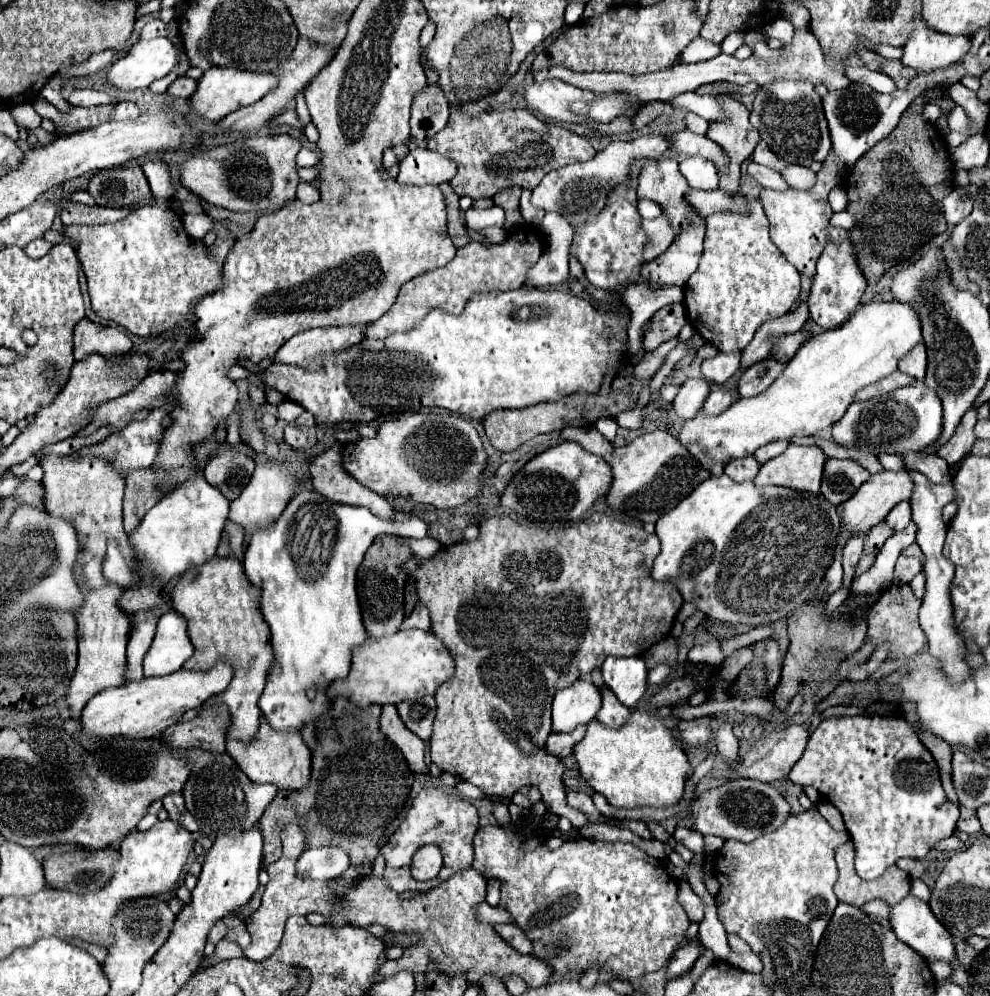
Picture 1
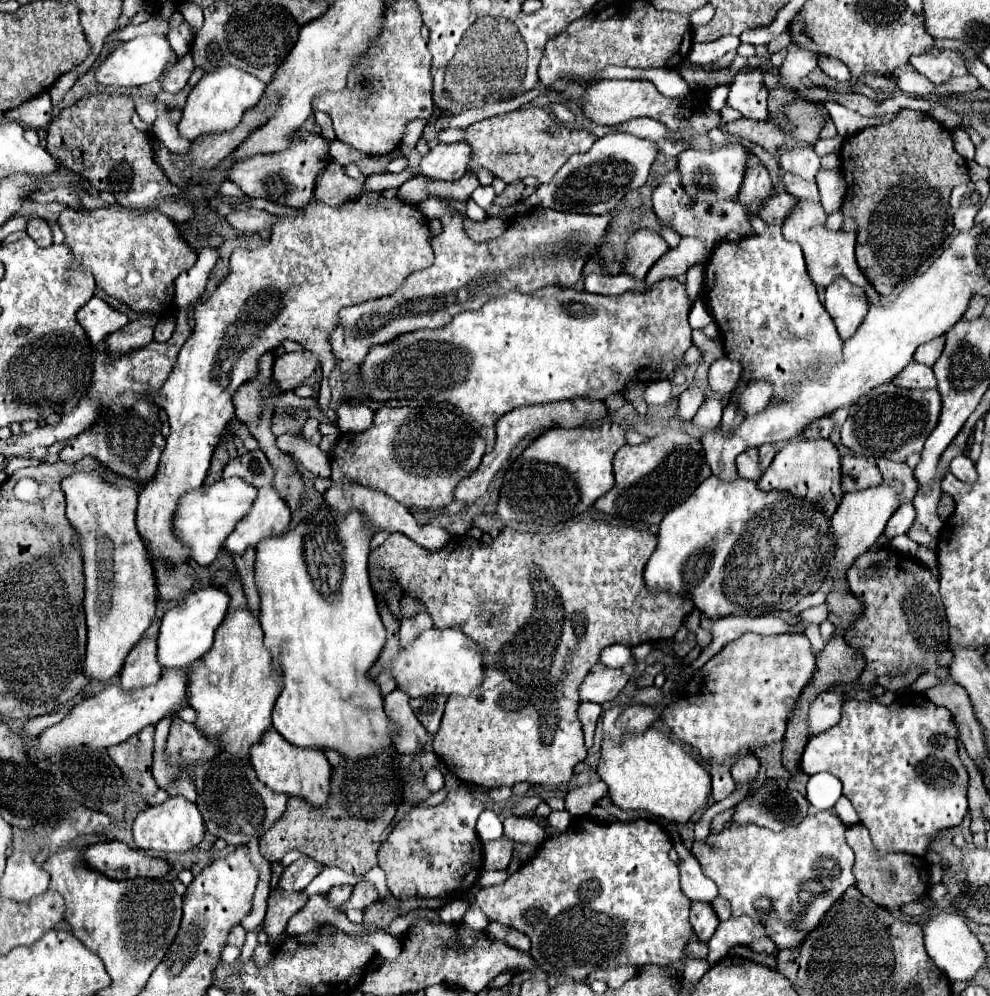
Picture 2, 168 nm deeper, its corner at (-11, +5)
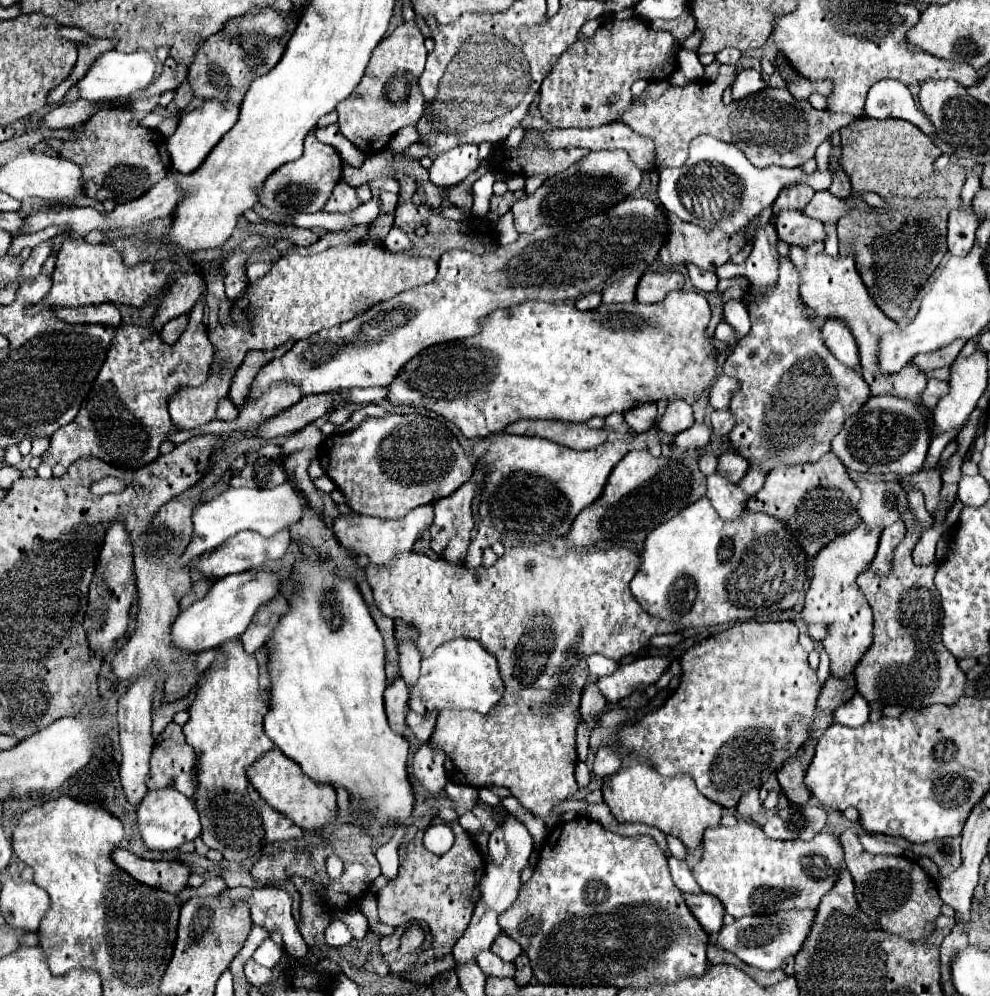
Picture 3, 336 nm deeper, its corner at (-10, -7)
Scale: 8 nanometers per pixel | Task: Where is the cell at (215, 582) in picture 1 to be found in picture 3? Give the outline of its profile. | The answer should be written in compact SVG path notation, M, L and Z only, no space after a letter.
M238 638L228 640L220 648L220 656L206 670L206 678L198 690L198 696L188 710L190 720L184 726L186 742L196 750L198 756L198 788L194 800L210 798L222 792L244 794L248 786L246 770L260 756L264 756L264 752L270 752L274 748L274 742L262 728L268 704L260 700L256 658L244 652Z

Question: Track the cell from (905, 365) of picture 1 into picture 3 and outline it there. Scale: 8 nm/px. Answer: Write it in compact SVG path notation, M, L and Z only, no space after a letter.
M954 340L946 348L938 348L938 350L928 352L928 354L918 354L914 358L914 364L922 372L930 372L930 370L936 370L936 368L950 366L956 360L956 356L958 356L958 352L962 350L964 344L966 344L966 340Z

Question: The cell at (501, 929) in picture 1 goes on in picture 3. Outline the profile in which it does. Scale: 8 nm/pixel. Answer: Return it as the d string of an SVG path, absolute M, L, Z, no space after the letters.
M500 934L496 940L494 940L494 944L492 944L492 948L490 948L496 956L500 956L502 960L506 960L506 962L514 962L514 958L522 952L522 948L510 938L510 936L506 936L506 934Z

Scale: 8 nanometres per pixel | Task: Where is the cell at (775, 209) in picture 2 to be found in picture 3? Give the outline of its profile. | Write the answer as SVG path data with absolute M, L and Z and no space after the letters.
M786 210L776 216L776 232L780 240L788 242L790 246L796 244L802 248L814 242L822 242L826 238L822 222L808 218L804 212L794 210Z

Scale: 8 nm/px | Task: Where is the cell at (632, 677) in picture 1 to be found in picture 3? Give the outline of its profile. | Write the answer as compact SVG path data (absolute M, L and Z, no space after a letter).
M592 654L588 656L588 672L592 678L600 678L600 676L606 676L606 674L612 674L616 668L618 668L618 662L616 660L610 660L602 654Z

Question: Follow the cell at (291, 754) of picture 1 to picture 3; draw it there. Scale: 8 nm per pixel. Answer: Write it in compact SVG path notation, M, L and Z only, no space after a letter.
M272 748L250 766L248 780L274 810L278 810L284 818L288 818L302 830L320 830L326 824L330 824L338 814L336 790L328 784L316 784L300 770L300 766L294 760L290 760L278 748Z

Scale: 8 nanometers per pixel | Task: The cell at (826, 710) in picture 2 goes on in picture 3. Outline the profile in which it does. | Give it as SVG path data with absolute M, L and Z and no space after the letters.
M854 694L854 698L850 702L842 704L834 712L834 722L854 728L854 726L862 726L868 720L868 714L870 714L868 702L860 694Z

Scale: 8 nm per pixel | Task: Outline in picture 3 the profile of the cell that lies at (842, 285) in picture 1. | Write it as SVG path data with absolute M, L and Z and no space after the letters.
M826 320L824 326L822 326L822 340L824 340L826 348L838 360L842 360L842 364L846 364L848 368L856 368L858 366L856 342L854 342L850 330L842 322Z

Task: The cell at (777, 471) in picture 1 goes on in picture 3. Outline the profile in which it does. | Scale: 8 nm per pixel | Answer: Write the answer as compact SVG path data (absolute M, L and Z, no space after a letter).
M828 452L816 464L774 468L774 472L766 476L764 488L748 500L746 510L768 514L786 524L792 536L798 540L806 558L814 558L836 536L842 536L856 528L856 524L860 522L860 516L856 512L860 496L862 494L848 476L846 466L832 452Z

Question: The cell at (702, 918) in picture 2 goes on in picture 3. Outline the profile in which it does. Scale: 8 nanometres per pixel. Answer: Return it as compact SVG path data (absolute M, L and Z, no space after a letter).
M706 892L700 894L684 894L684 900L692 914L698 918L702 928L706 928L708 934L716 934L722 928L722 918L724 918L724 908L716 896L710 896Z

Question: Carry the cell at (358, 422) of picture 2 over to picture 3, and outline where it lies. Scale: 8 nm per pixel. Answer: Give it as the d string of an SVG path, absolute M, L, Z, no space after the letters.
M340 406L340 408L334 408L334 410L330 410L328 414L326 414L326 418L332 422L332 424L344 424L348 418L350 418L350 412L344 408L344 406Z

